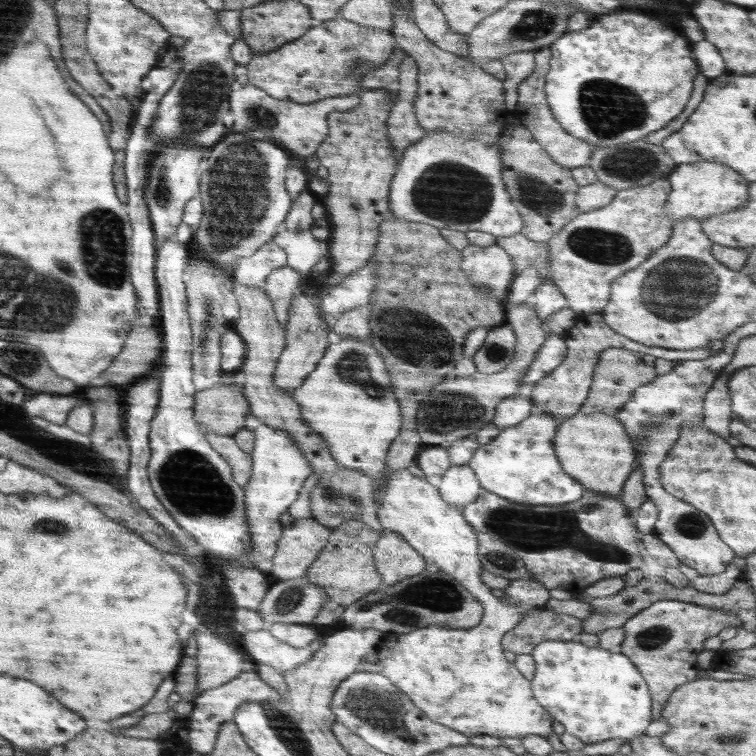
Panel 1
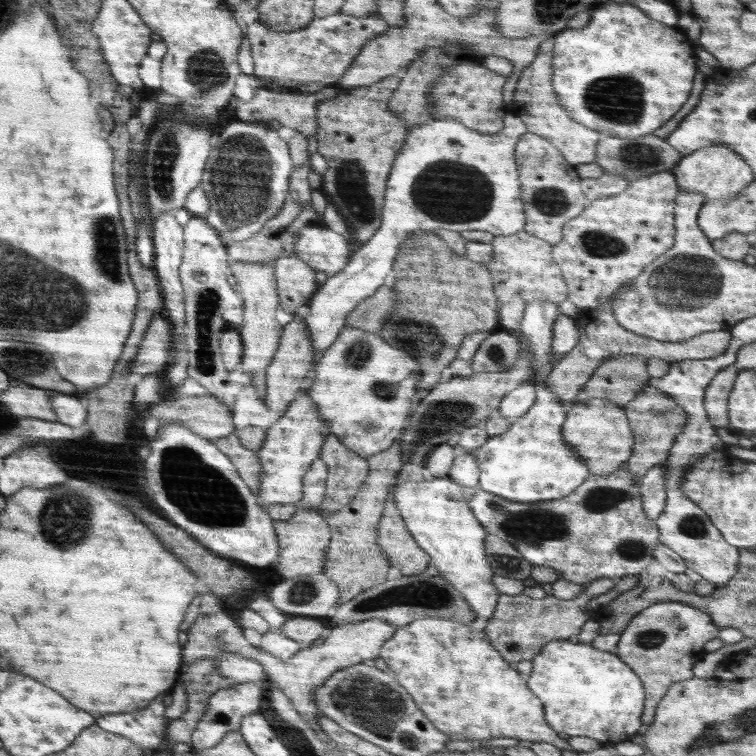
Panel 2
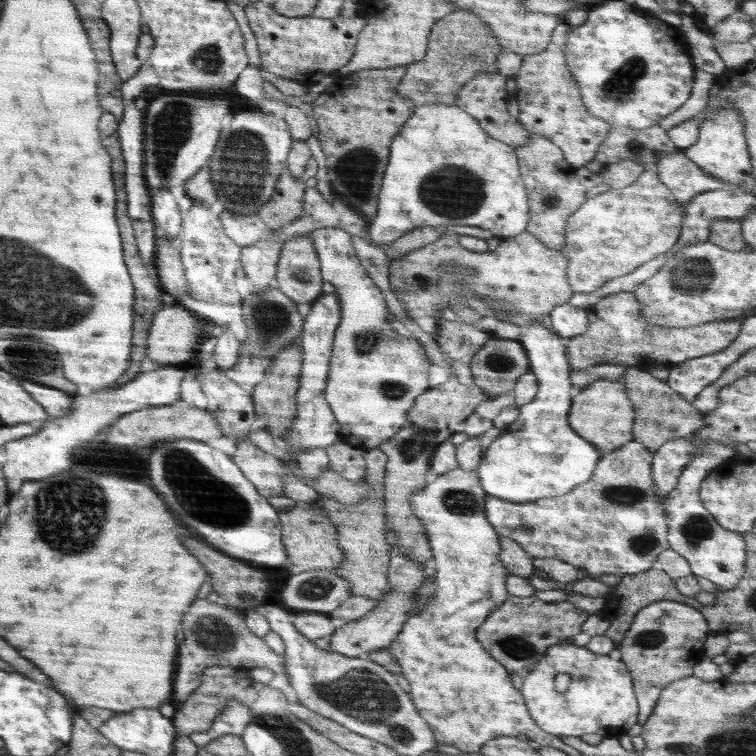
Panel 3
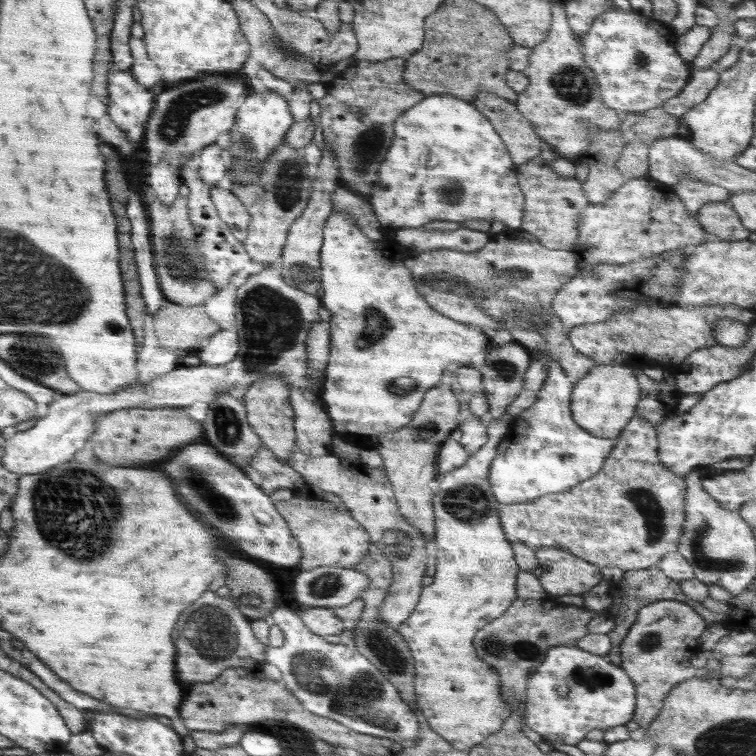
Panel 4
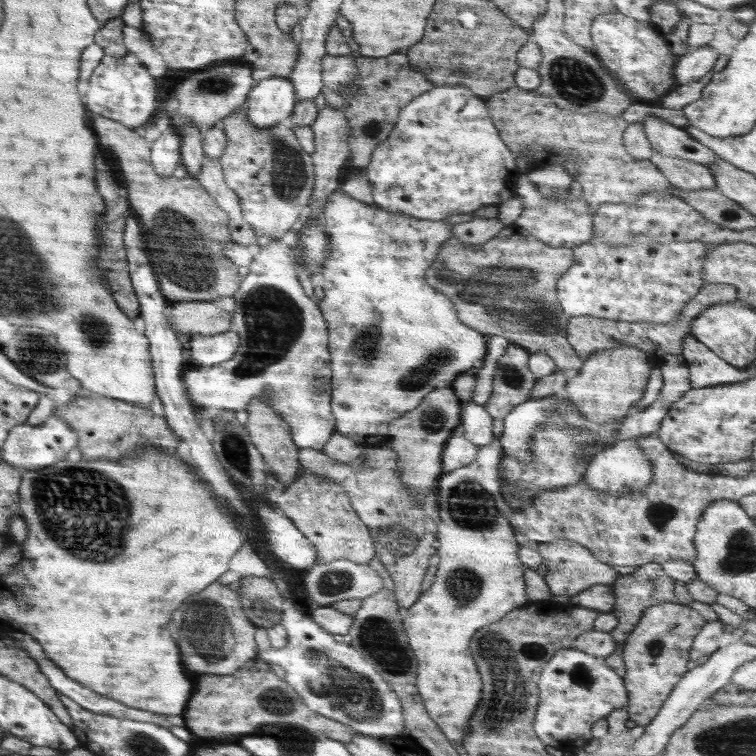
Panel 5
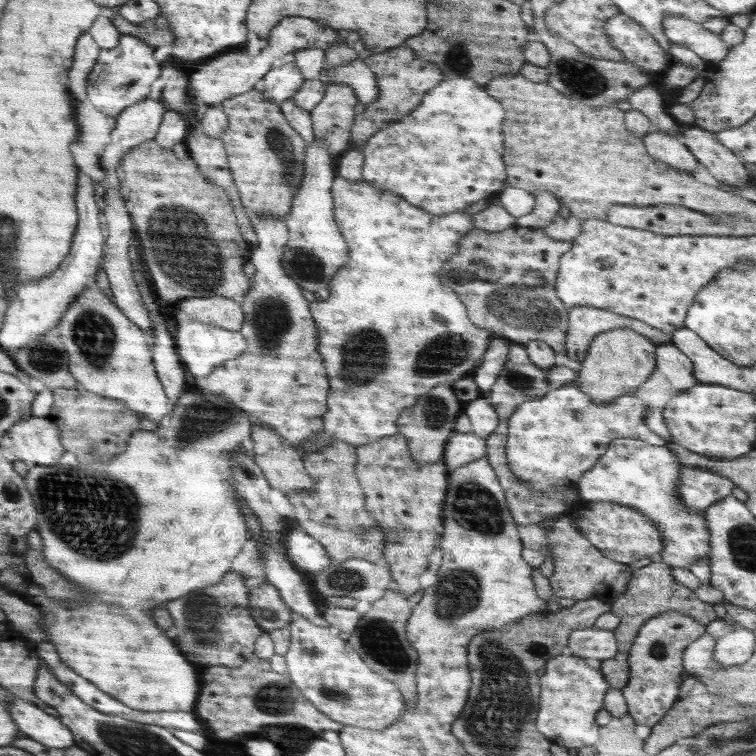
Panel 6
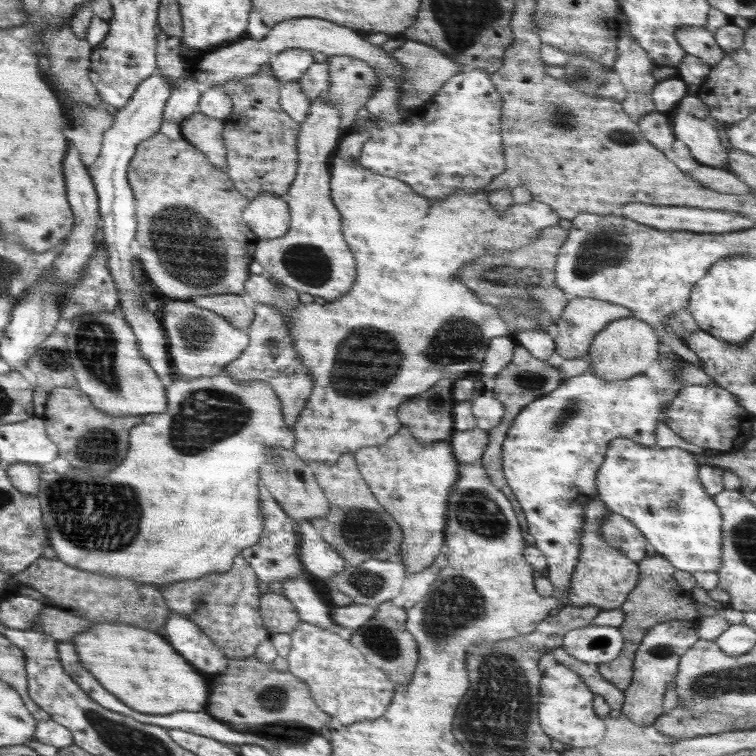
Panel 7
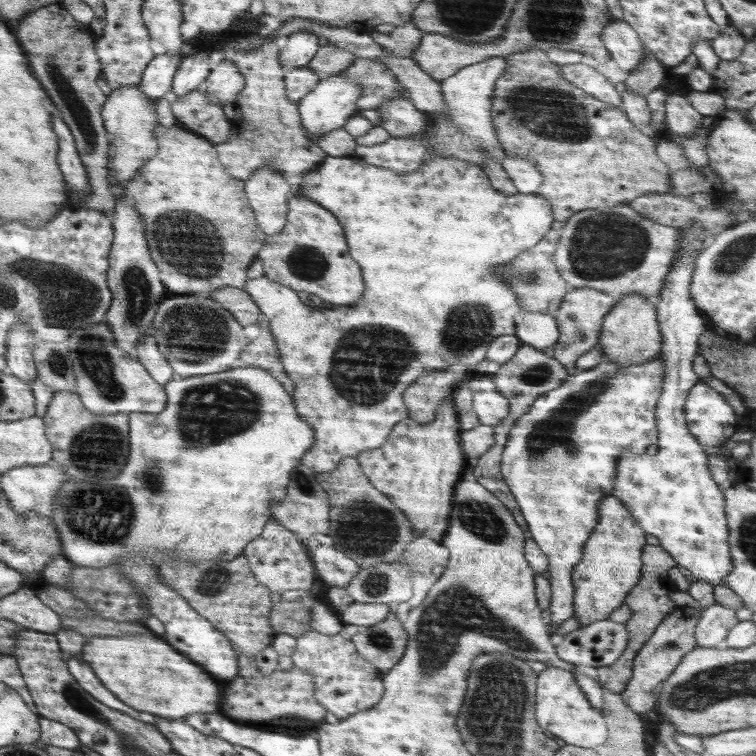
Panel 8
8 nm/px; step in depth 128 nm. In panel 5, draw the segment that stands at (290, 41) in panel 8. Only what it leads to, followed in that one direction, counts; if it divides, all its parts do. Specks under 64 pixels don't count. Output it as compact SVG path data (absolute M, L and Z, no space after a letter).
M274 76L261 80L248 93L244 106L246 118L258 130L268 130L278 122L287 122L296 106L291 78Z

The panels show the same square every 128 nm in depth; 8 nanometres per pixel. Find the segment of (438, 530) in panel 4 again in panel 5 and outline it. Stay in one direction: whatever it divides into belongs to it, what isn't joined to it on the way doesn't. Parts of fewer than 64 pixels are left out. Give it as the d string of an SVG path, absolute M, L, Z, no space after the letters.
M493 437L490 443L478 447L474 461L452 472L442 473L436 481L440 522L437 526L435 552L440 561L432 586L424 589L418 600L405 610L403 622L410 648L420 662L415 685L430 718L453 747L463 744L466 734L470 732L470 718L474 716L482 700L482 676L478 674L476 664L472 662L472 654L468 650L470 638L482 626L502 619L508 612L529 602L524 582L524 571L527 567L518 558L519 544L508 521L510 509L500 494L500 454L503 454L501 442Z

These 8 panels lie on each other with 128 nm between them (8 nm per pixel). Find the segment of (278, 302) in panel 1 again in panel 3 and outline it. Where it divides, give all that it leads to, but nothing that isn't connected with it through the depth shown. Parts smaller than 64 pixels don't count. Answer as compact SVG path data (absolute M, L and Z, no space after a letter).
M306 232L283 245L276 274L278 289L302 310L324 294L320 264L310 235L312 232Z

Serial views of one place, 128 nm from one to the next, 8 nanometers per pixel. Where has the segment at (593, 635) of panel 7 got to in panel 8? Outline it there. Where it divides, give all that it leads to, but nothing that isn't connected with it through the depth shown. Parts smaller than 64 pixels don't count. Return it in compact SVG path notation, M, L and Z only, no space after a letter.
M599 620L566 634L555 644L556 653L580 668L608 666L622 656L628 644L627 632L625 623Z

